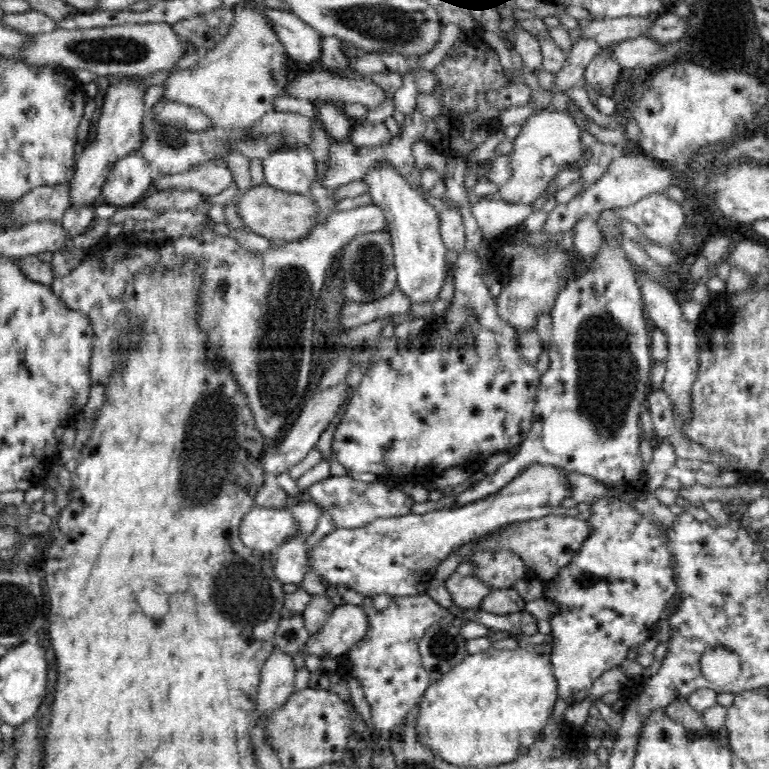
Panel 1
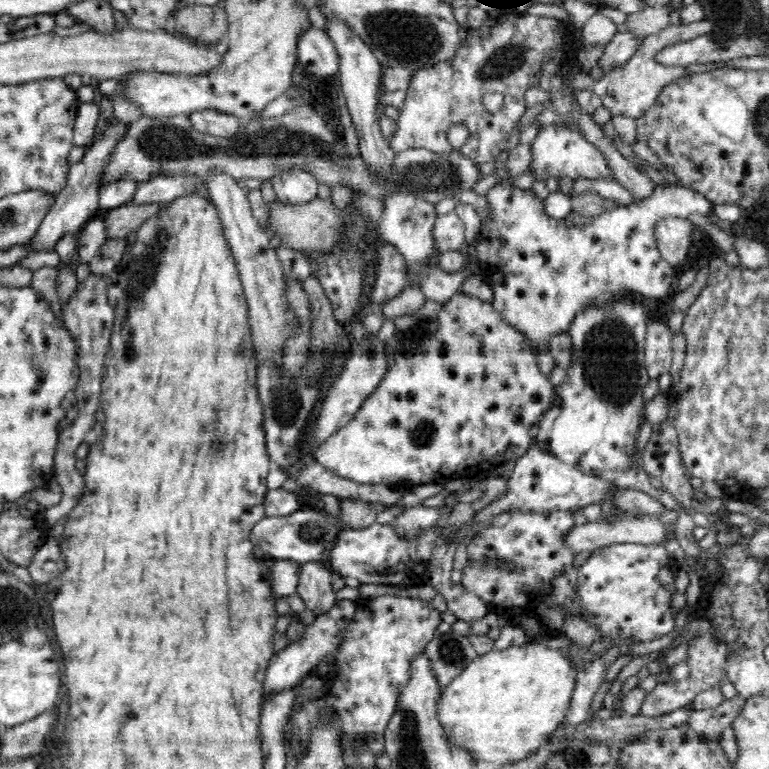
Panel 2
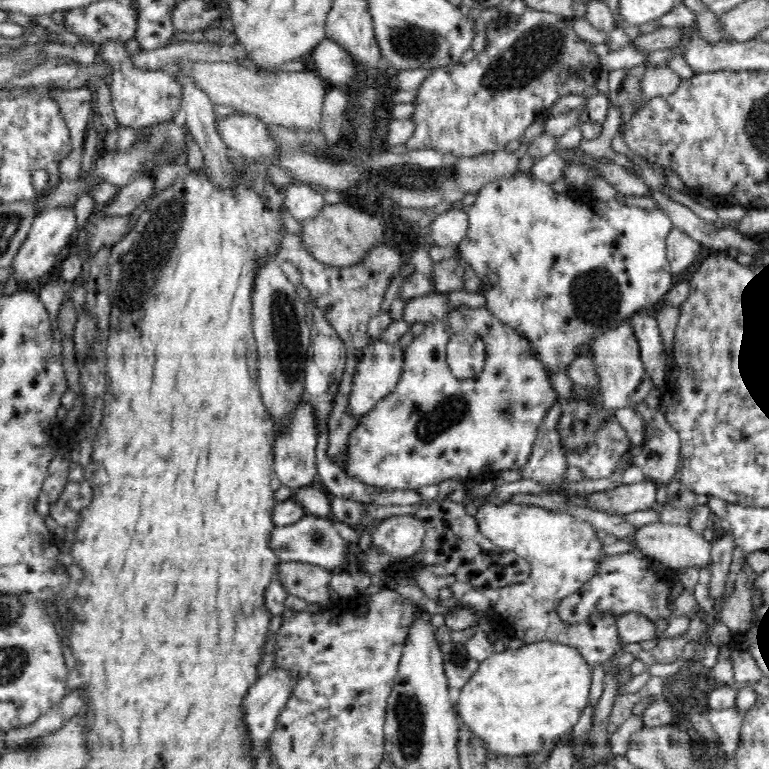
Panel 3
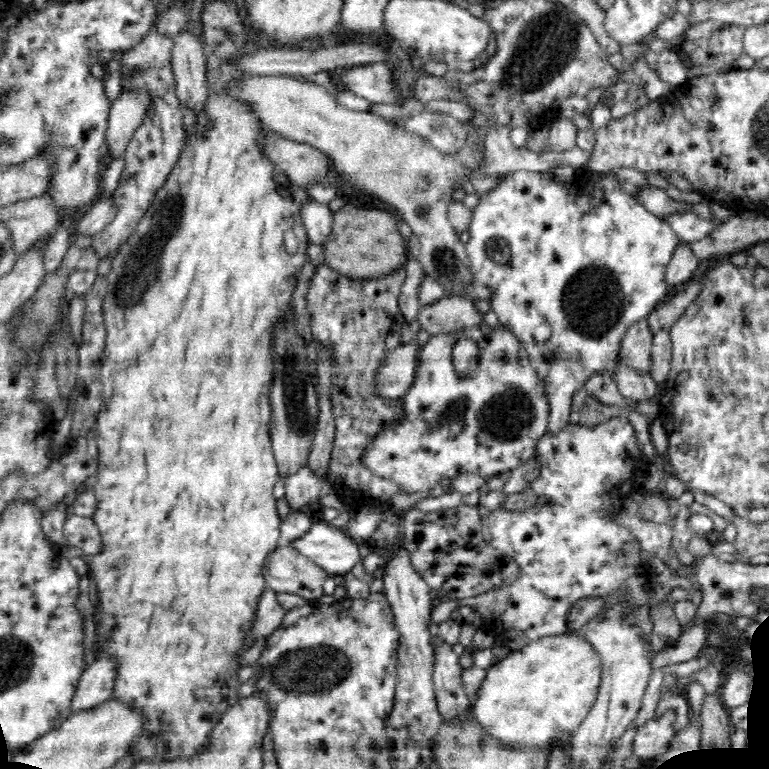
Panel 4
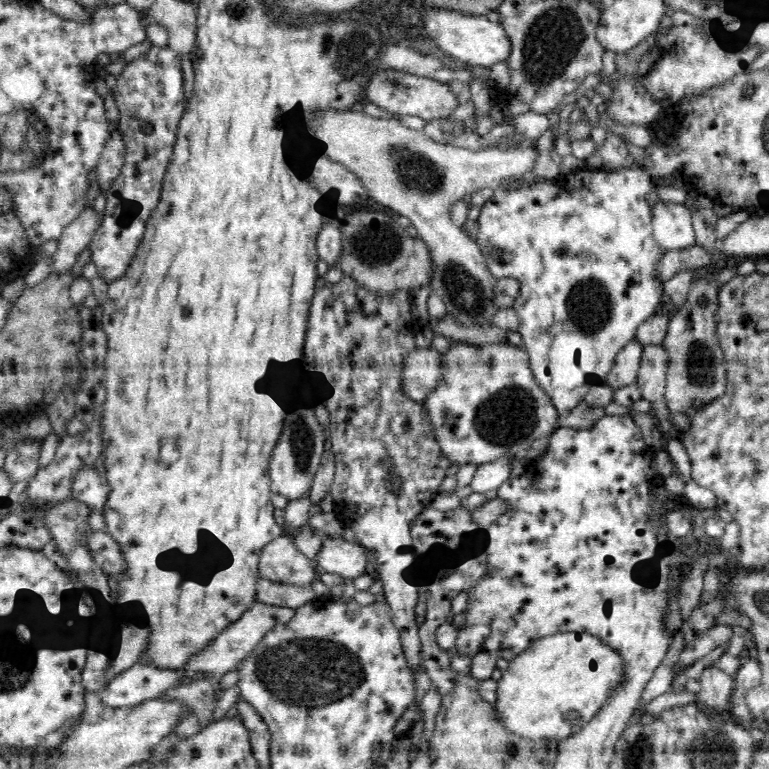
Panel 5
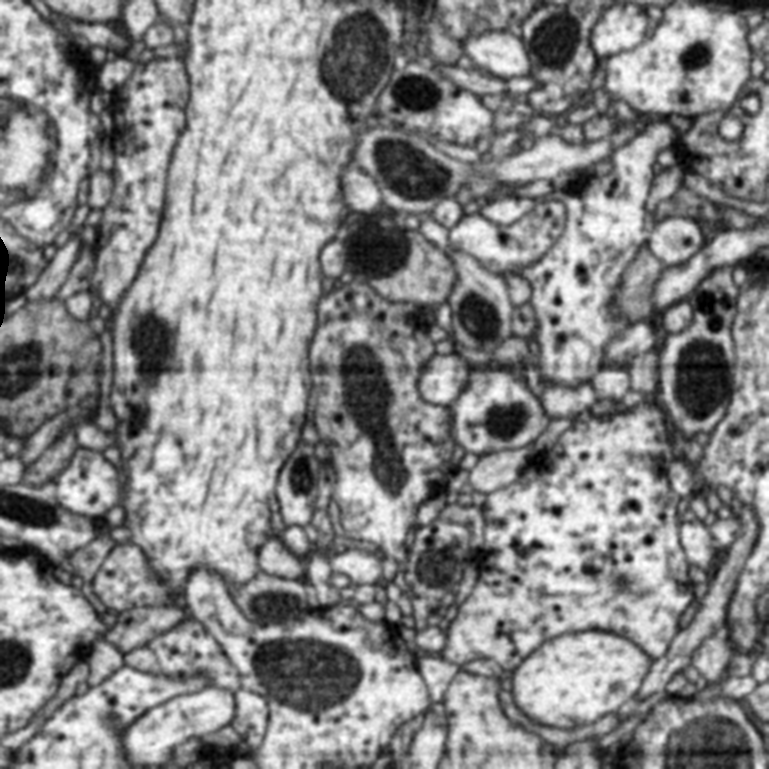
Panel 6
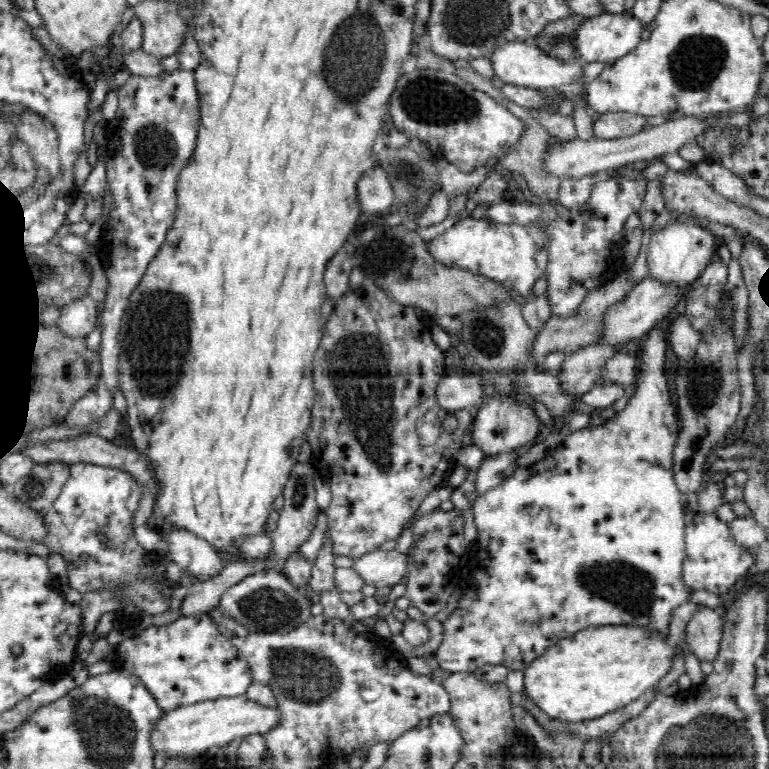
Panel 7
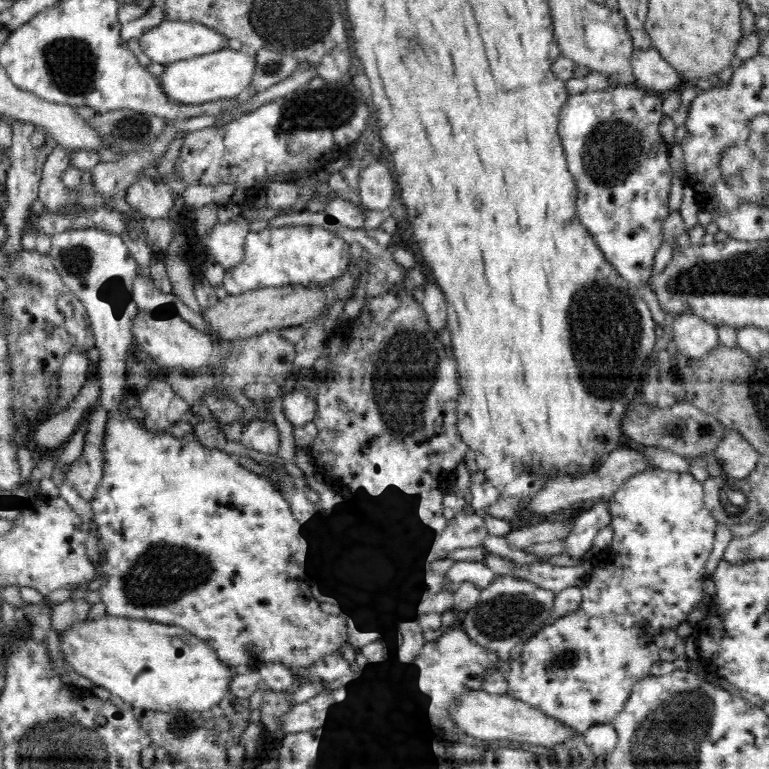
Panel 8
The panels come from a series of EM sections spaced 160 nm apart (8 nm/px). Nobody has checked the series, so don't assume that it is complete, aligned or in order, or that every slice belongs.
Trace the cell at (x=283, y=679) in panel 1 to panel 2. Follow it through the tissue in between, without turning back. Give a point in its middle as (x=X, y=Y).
(x=274, y=713)

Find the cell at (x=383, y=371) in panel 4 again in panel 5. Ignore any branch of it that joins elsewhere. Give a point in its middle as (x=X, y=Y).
(x=423, y=372)

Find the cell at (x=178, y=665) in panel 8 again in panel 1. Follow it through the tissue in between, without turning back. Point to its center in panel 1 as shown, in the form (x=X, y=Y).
(x=490, y=710)

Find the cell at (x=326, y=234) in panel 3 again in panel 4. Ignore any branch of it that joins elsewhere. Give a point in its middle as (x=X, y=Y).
(x=366, y=244)

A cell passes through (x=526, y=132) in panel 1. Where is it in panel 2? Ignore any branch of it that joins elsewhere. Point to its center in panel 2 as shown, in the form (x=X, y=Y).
(x=559, y=151)

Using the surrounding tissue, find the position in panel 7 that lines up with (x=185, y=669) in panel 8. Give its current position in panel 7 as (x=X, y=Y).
(x=583, y=669)

